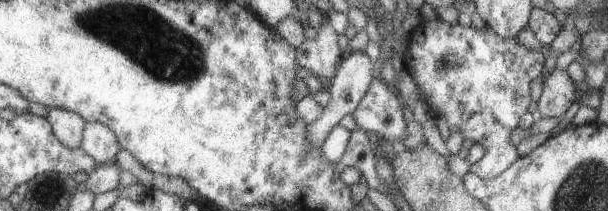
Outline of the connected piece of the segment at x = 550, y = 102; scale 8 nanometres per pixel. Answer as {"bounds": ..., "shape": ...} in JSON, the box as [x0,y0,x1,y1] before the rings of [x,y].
{"bounds":[536,67,578,118],"shape":[[[556,67],[547,77],[543,77],[543,91],[537,101],[536,116],[549,118],[564,117],[565,112],[578,98],[577,87],[573,84],[567,70]]]}

